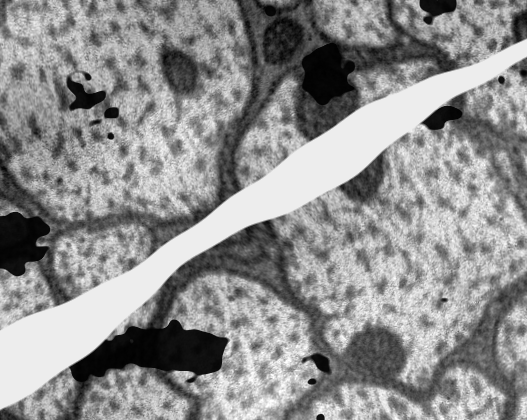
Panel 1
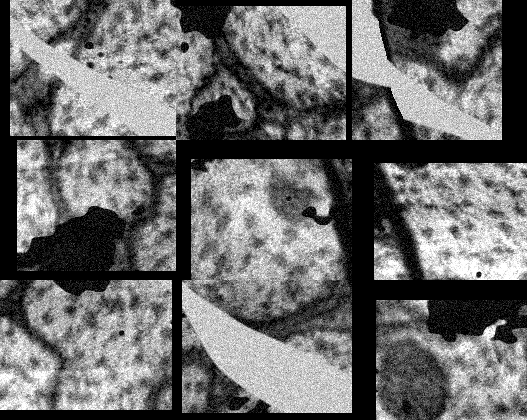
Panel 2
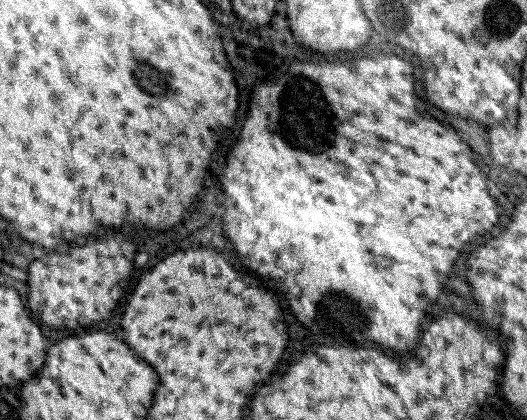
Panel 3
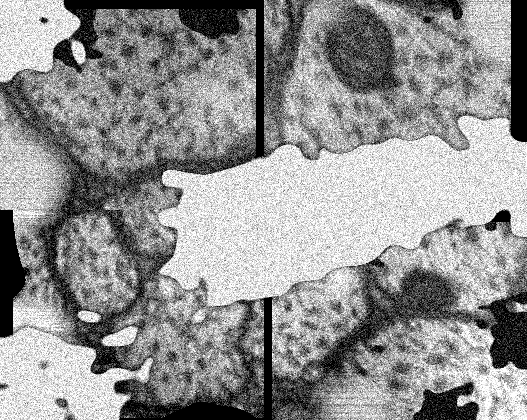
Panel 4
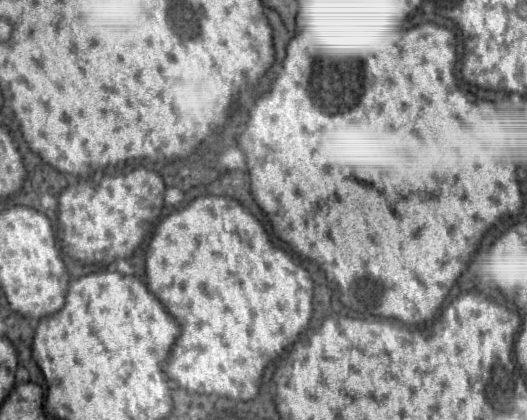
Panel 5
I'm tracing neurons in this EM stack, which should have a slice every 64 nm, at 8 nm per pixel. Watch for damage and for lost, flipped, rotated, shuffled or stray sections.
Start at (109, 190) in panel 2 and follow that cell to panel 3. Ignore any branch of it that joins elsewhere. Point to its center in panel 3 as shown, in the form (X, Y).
(7, 345)

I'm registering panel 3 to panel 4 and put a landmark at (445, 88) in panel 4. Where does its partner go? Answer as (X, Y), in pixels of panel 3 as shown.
(372, 141)

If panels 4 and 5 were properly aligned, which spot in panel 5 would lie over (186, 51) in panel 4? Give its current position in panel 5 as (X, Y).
(152, 56)

